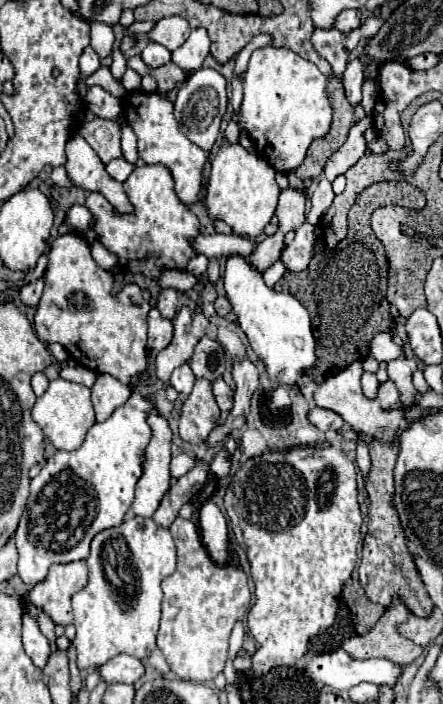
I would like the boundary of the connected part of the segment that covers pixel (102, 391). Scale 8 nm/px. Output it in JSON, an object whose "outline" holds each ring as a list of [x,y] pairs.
{"outline":[[[100,374],[96,384],[92,386],[92,404],[96,410],[96,422],[104,422],[106,418],[110,418],[112,412],[130,398],[130,394],[132,390],[122,382],[116,382],[116,378]]]}

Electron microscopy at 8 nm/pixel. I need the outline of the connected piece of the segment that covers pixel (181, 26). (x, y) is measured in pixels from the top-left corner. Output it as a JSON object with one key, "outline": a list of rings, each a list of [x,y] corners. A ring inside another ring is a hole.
{"outline":[[[170,16],[170,18],[162,18],[156,24],[156,28],[150,32],[150,40],[160,42],[162,46],[166,46],[172,52],[186,42],[188,34],[190,34],[188,22],[180,16]]]}

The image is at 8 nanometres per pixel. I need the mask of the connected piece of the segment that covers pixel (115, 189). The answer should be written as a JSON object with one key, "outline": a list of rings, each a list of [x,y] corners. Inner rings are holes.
{"outline":[[[74,132],[70,140],[66,142],[66,166],[64,168],[74,186],[80,186],[90,192],[102,192],[102,196],[120,212],[132,210],[132,204],[128,202],[122,184],[110,178],[100,156],[92,150],[92,146],[78,132]]]}

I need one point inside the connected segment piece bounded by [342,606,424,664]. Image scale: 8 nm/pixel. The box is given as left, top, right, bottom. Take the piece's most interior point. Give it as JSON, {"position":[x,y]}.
{"position":[382,641]}

